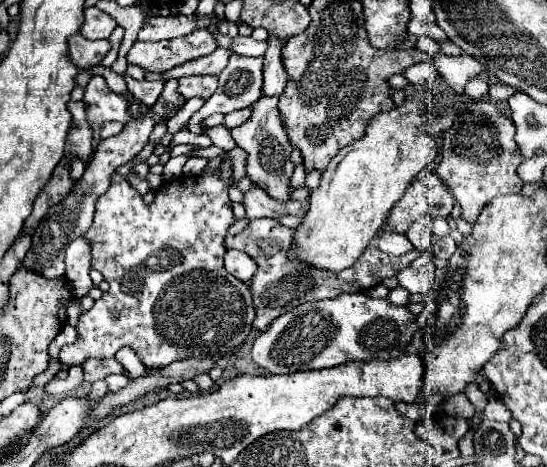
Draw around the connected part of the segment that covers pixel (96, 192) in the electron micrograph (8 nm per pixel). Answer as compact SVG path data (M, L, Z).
M170 79L170 81L166 81L164 91L158 97L156 105L150 107L148 115L136 117L132 123L124 125L122 133L100 141L100 145L96 147L96 153L90 159L84 175L74 183L72 191L68 193L68 199L62 199L60 203L52 205L48 209L48 213L44 215L44 219L38 223L34 239L32 239L32 247L28 249L28 253L26 253L24 261L22 261L22 265L26 269L38 271L44 277L62 277L64 275L64 253L66 253L66 247L76 237L82 237L82 233L92 225L92 219L94 219L94 213L96 213L96 199L102 195L104 189L110 187L110 179L116 173L116 167L120 167L120 165L128 163L130 159L134 159L142 151L142 147L146 145L146 141L148 141L150 133L154 131L156 123L168 121L178 109L184 107L184 103L186 103L186 97L182 93L178 93L178 79Z

